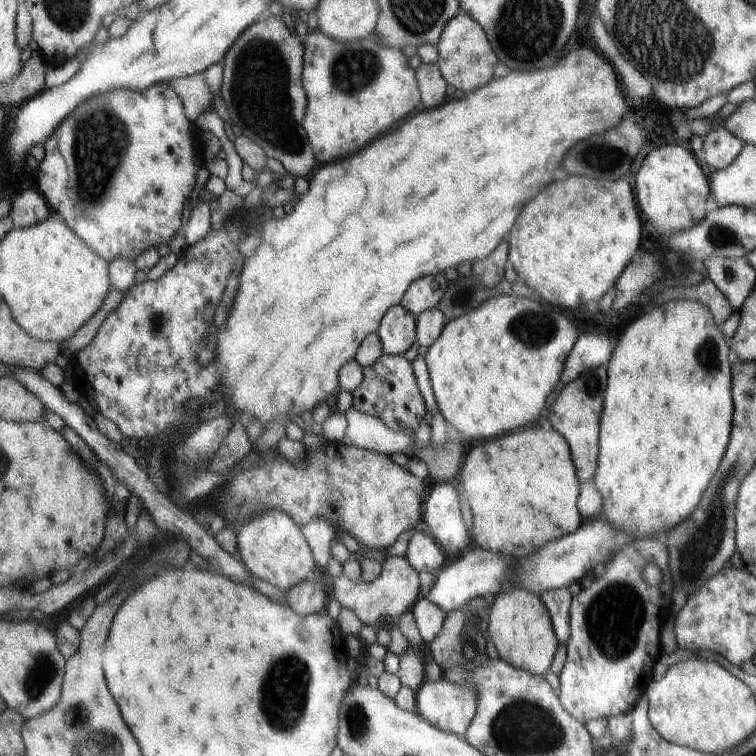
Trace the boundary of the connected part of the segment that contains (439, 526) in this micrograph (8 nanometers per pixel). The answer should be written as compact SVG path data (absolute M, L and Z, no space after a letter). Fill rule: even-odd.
M442 480L432 490L426 501L425 529L433 534L446 552L461 556L472 542L468 524L462 516L457 482Z

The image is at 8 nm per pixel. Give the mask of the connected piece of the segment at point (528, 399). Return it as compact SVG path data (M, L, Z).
M514 293L511 295L497 294L490 300L487 300L480 308L457 318L456 320L449 321L446 330L442 336L429 348L427 354L427 361L432 377L432 386L437 398L437 402L443 416L446 418L450 427L458 430L460 433L466 435L472 440L486 440L486 438L496 438L513 433L528 426L533 426L538 422L538 419L546 411L546 404L548 403L548 396L558 388L561 376L564 374L565 362L569 356L569 352L576 346L578 328L574 326L574 322L570 318L566 318L564 314L560 314L558 310L544 306L544 304L536 302L533 297L522 298L516 296Z

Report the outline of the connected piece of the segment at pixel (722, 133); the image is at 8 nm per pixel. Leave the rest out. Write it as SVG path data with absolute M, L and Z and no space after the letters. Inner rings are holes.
M717 122L712 126L712 130L703 137L705 160L716 171L726 170L742 152L744 145L739 138Z

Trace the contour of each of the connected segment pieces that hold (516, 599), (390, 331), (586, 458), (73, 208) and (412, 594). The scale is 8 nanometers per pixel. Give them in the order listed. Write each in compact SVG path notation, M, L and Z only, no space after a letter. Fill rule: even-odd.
M514 587L496 596L492 603L491 616L488 618L489 634L500 657L522 670L544 675L550 670L552 658L558 650L556 630L548 616L549 609L545 607L540 595L530 592L524 587Z
M403 304L395 306L380 327L378 334L382 338L385 352L391 355L408 354L418 342L417 316Z
M606 366L589 369L572 383L560 390L560 394L548 410L548 420L569 444L572 462L578 480L592 483L599 452L599 422L603 411L605 388L607 387Z
M170 82L153 84L145 89L115 88L114 90L98 94L89 98L89 101L81 104L81 107L74 111L54 132L53 136L45 144L47 150L46 160L41 163L38 179L39 188L47 198L49 204L59 213L66 222L94 249L101 257L108 262L123 258L134 261L151 248L159 247L161 244L168 244L178 234L178 230L184 226L184 210L188 198L195 200L193 195L198 186L198 172L200 165L205 162L202 153L202 132L196 129L196 123L190 120L187 115L187 108L178 91Z
M392 557L384 562L384 572L376 579L376 582L369 583L364 580L359 583L354 582L345 574L339 576L335 582L335 596L343 607L355 610L356 614L365 622L365 624L376 629L386 622L396 622L405 612L412 611L415 604L422 595L422 582L420 582L420 571L406 557Z

